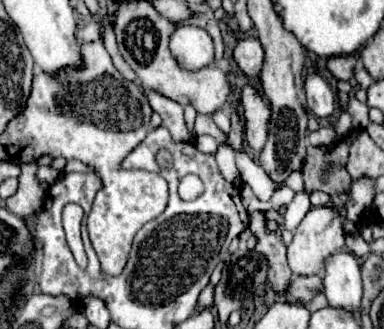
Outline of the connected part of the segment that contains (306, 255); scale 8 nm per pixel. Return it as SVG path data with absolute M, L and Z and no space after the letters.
M314 207L306 213L288 247L288 265L294 275L324 275L324 259L344 249L344 219L330 207Z

